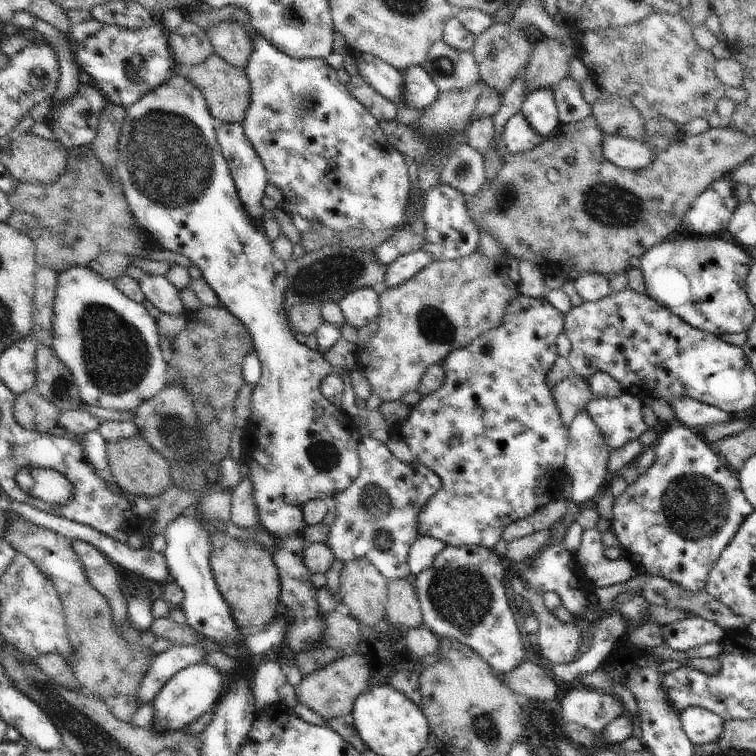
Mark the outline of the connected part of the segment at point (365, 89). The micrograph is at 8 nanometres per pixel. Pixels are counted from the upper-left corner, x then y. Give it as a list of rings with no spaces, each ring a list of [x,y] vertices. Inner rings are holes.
[[[362,75],[351,76],[350,81],[346,84],[346,88],[378,120],[393,121],[396,118],[400,106],[382,96],[375,88],[372,88],[362,78]]]

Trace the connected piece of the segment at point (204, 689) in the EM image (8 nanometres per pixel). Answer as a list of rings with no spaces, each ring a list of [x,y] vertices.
[[[196,663],[180,670],[170,678],[152,701],[155,711],[152,727],[158,732],[168,732],[168,734],[186,729],[187,726],[196,722],[199,716],[214,709],[228,686],[226,678],[210,664]]]

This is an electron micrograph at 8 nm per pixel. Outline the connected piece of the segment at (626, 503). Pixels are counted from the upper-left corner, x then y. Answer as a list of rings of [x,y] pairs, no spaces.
[[[680,425],[679,427],[663,432],[654,444],[654,450],[655,459],[650,468],[648,468],[644,474],[638,476],[636,481],[628,485],[624,493],[615,500],[612,510],[612,531],[618,538],[621,546],[626,550],[630,560],[642,564],[648,575],[666,578],[666,580],[670,580],[670,582],[676,582],[679,586],[682,586],[682,588],[690,590],[690,592],[700,592],[705,590],[708,573],[712,570],[714,564],[716,564],[718,557],[730,544],[736,532],[738,532],[742,521],[746,520],[746,517],[752,514],[755,508],[746,500],[741,489],[740,479],[737,477],[735,471],[729,470],[729,466],[723,464],[712,444],[706,442],[706,440],[702,440],[700,436],[691,432],[690,428]]]

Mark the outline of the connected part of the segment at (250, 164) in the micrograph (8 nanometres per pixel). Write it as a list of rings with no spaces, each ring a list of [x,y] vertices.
[[[224,123],[221,127],[217,128],[216,136],[218,144],[222,149],[222,156],[228,162],[228,168],[234,179],[238,198],[240,198],[240,202],[245,206],[246,214],[250,216],[255,224],[258,224],[258,228],[264,229],[262,218],[264,218],[264,212],[267,211],[262,206],[262,199],[265,196],[265,188],[268,186],[268,177],[260,156],[256,154],[256,150],[254,150],[254,145],[250,142],[250,139],[246,138],[244,129],[240,123]]]

